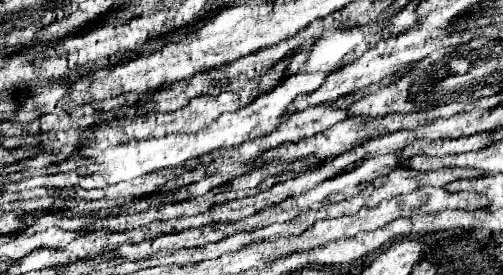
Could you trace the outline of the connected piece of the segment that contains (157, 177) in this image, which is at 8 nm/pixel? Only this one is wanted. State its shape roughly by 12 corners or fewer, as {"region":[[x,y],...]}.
{"region":[[162,169],[101,189],[102,199],[153,193],[183,171]]}

